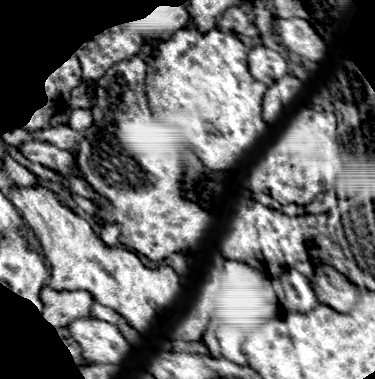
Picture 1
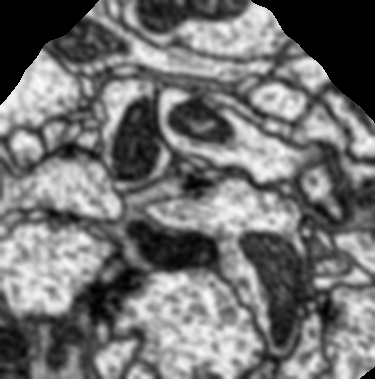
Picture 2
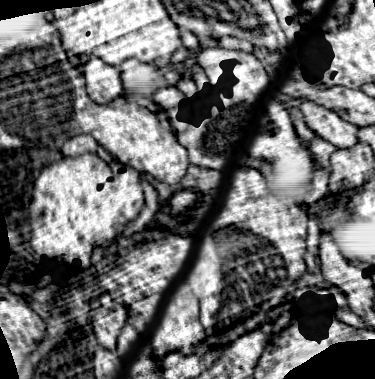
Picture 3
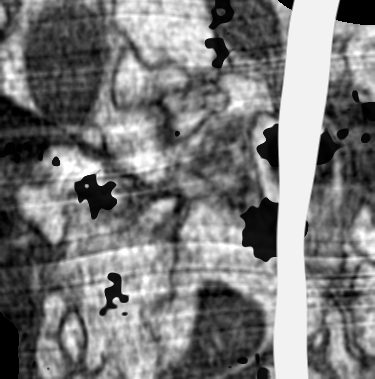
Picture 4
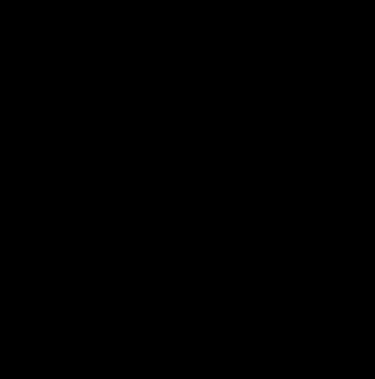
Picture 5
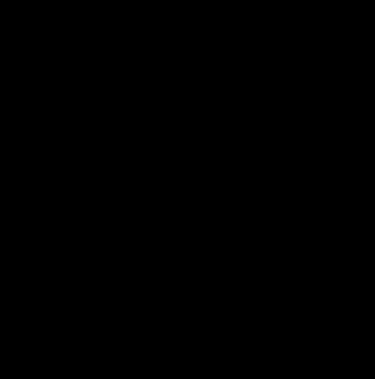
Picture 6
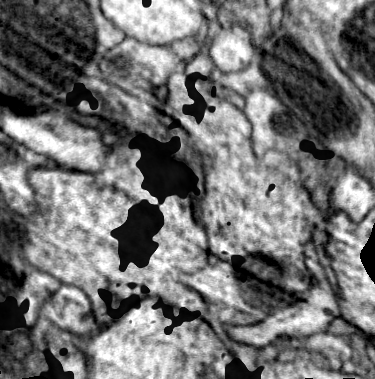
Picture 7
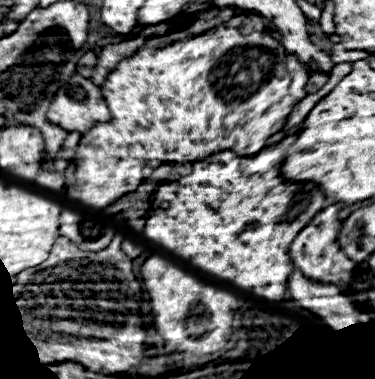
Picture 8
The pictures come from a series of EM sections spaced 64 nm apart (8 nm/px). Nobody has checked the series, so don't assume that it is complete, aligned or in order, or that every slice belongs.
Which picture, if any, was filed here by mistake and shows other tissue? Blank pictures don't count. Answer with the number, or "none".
none

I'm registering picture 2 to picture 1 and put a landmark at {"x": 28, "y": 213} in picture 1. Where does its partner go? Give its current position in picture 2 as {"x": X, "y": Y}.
{"x": 351, "y": 211}

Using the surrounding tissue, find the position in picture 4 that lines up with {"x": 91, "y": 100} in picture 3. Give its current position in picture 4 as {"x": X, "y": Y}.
{"x": 110, "y": 93}

